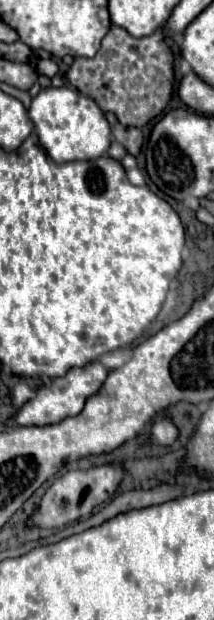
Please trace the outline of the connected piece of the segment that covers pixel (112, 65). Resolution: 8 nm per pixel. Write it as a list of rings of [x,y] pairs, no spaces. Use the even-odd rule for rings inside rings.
[[[111,26],[93,58],[75,58],[65,78],[83,96],[93,98],[101,110],[113,112],[123,126],[145,126],[159,116],[173,98],[173,52],[163,38],[163,30],[145,38],[133,38],[123,28]]]

